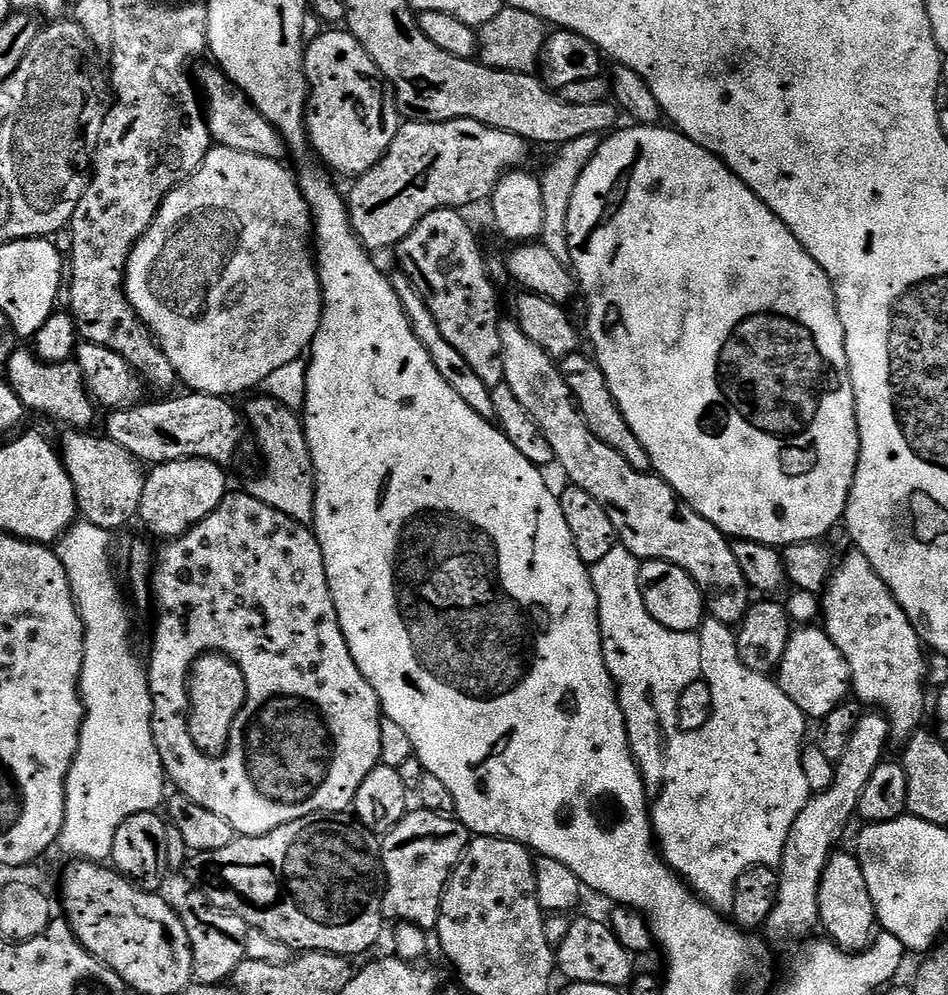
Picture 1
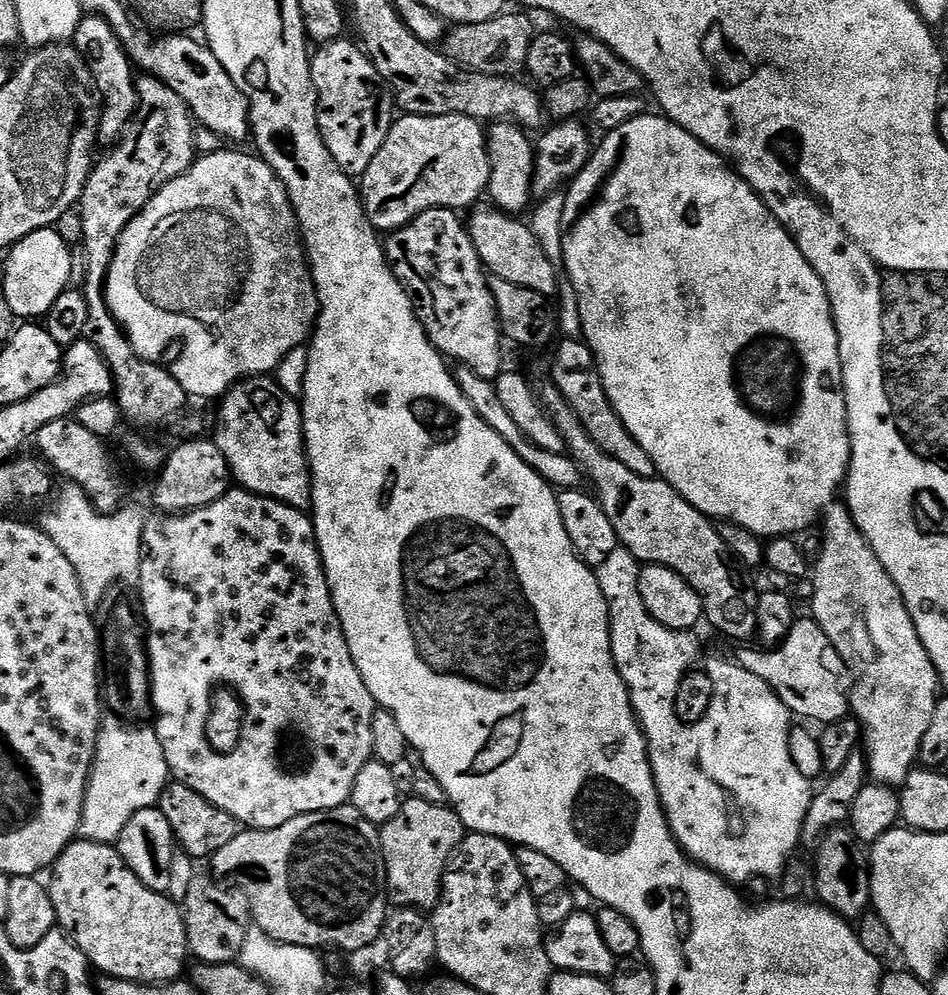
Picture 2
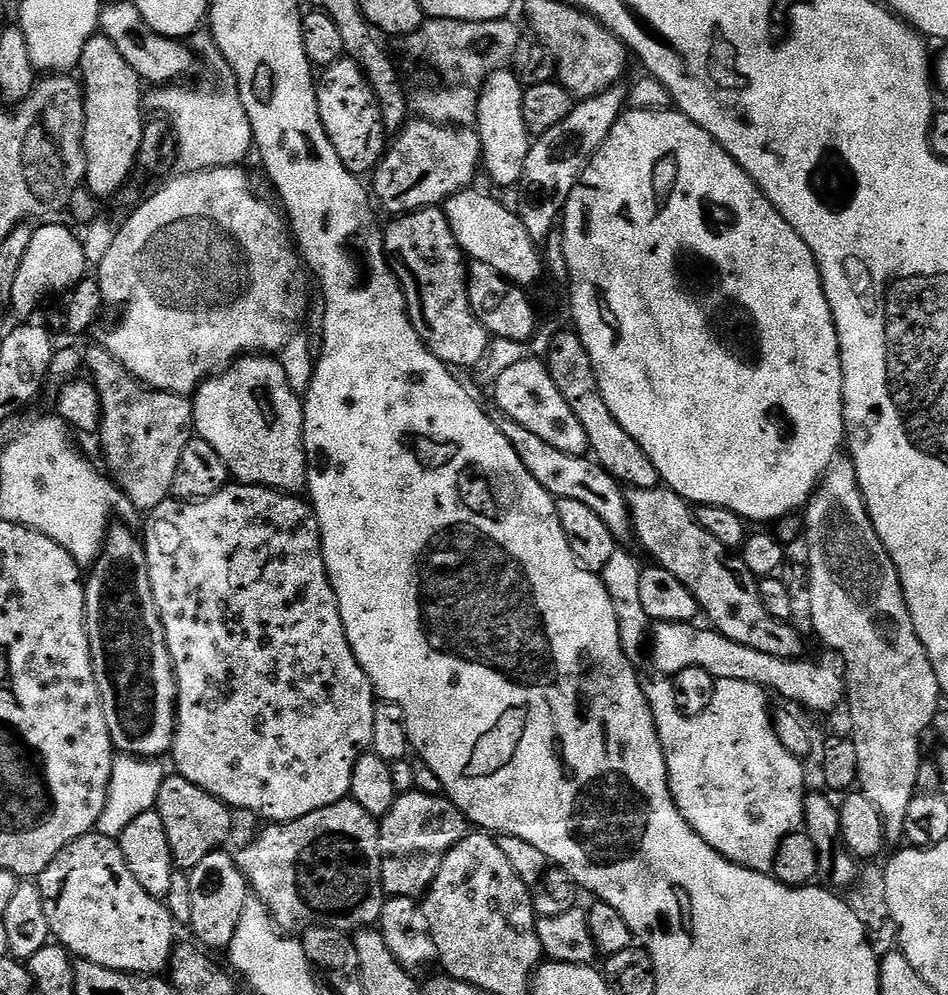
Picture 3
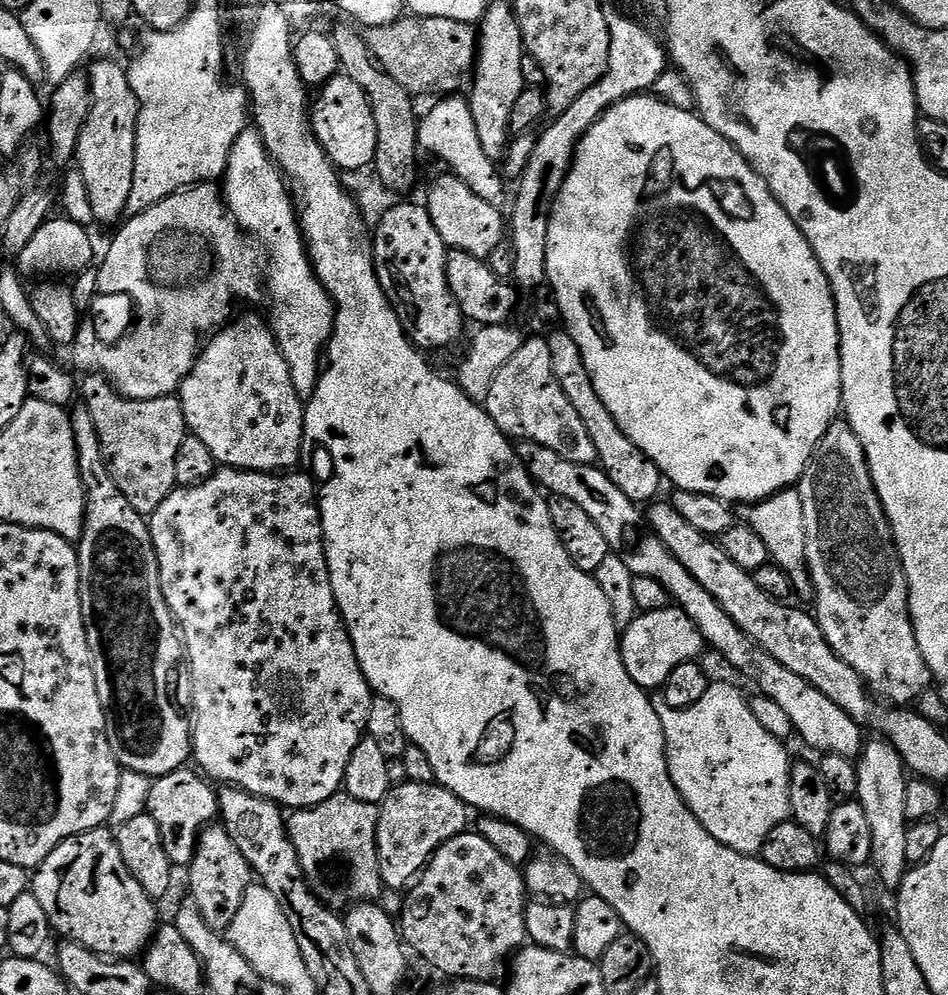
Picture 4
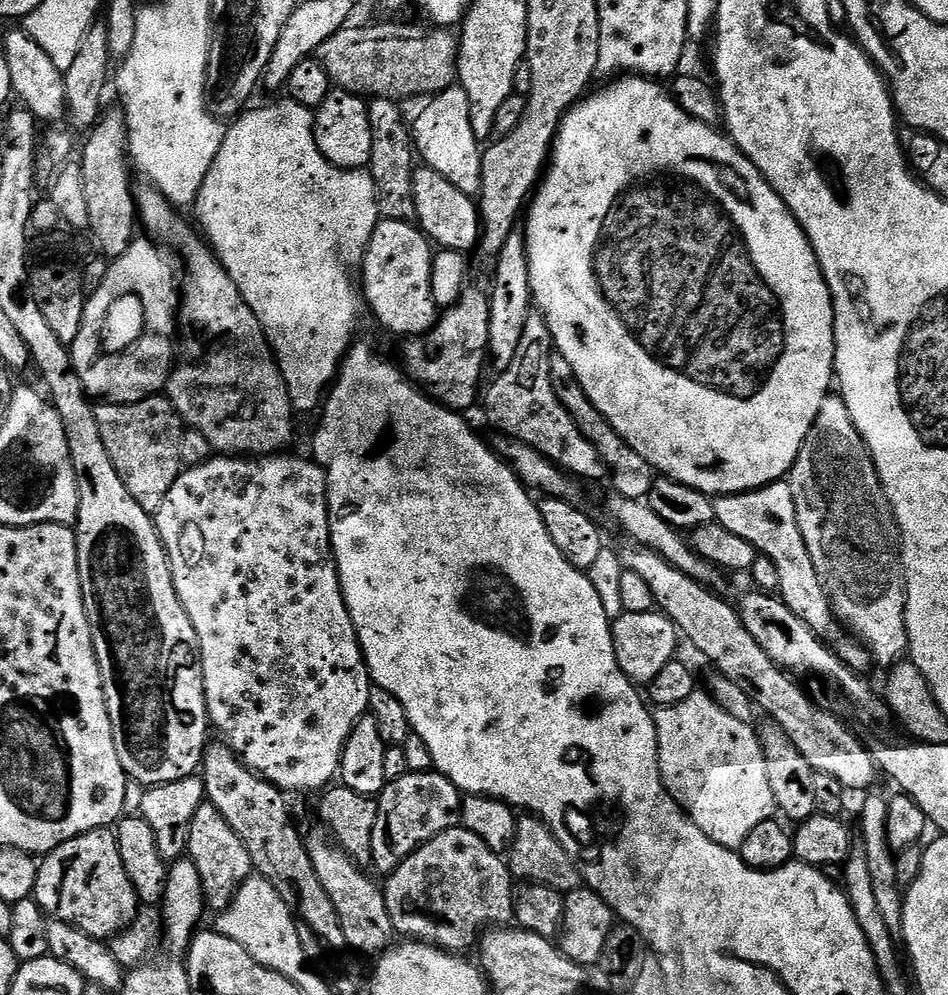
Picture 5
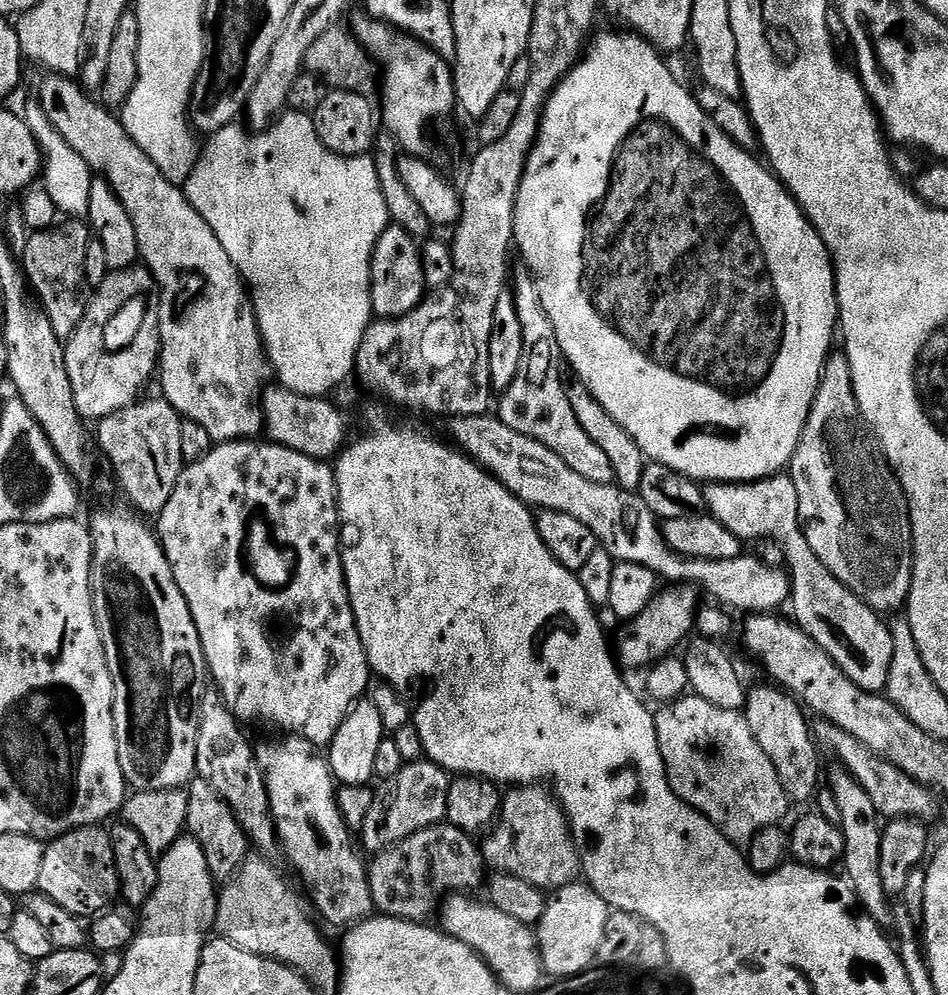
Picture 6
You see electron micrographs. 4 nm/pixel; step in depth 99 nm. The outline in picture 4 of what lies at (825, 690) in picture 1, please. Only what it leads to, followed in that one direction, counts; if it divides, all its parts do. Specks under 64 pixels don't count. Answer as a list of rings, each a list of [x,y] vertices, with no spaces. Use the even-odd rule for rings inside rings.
[[[680,608],[639,613],[621,633],[620,653],[630,678],[645,690],[661,689],[675,667],[693,663],[700,658],[706,645],[701,632]]]

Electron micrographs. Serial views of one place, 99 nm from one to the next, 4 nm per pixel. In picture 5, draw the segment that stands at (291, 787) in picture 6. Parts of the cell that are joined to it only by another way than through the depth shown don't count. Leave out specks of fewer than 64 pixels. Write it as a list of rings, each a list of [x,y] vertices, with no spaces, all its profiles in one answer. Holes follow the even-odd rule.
[[[327,835],[308,836],[306,843],[310,862],[314,862],[314,870],[318,874],[318,882],[326,890],[330,902],[334,902],[334,910],[340,919],[342,934],[346,934],[346,942],[353,953],[387,952],[394,940],[390,914],[386,910],[384,893],[379,883],[375,884],[367,876],[365,869],[347,856],[340,845]]]

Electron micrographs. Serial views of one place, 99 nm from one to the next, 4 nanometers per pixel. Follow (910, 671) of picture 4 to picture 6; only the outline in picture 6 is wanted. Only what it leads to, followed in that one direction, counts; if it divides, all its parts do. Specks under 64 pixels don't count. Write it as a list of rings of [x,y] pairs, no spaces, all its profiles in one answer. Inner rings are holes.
[[[833,351],[824,361],[824,372],[820,375],[820,388],[816,392],[804,433],[796,447],[796,453],[792,456],[790,475],[794,482],[794,490],[798,490],[798,510],[804,536],[810,542],[810,550],[818,554],[818,558],[828,567],[830,574],[834,574],[834,578],[842,581],[851,592],[861,596],[876,612],[889,614],[888,612],[894,611],[895,608],[903,609],[908,603],[912,585],[912,514],[908,509],[908,496],[900,485],[896,472],[888,464],[888,456],[884,453],[884,447],[877,440],[876,433],[872,431],[868,421],[864,419],[863,413],[860,412],[859,400],[852,381],[852,367],[843,351]]]

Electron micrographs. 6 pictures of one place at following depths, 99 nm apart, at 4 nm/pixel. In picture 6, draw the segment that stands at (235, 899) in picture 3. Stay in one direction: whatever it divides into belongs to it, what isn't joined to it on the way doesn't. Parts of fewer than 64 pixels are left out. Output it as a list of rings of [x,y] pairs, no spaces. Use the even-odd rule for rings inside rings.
[[[193,779],[187,785],[188,793],[188,826],[187,831],[202,846],[202,854],[206,854],[206,862],[210,866],[210,874],[217,882],[227,882],[235,876],[250,855],[250,841],[242,830],[242,826],[231,805],[205,780]]]

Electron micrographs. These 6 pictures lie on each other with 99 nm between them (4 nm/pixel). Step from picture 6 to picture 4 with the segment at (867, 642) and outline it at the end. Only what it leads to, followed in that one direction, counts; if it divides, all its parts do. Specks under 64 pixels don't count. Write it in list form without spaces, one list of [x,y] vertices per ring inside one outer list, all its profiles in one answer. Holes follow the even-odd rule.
[[[785,490],[741,507],[739,519],[749,524],[762,538],[768,551],[768,559],[777,564],[787,574],[797,597],[813,595],[812,577],[808,575],[808,555],[806,554],[806,514],[802,514],[802,498],[799,491]]]

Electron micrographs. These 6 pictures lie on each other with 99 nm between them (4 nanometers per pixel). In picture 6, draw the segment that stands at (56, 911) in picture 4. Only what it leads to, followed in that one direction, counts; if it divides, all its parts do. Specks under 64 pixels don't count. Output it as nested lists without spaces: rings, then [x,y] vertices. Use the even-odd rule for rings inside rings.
[[[104,826],[76,828],[51,841],[44,850],[38,888],[58,902],[62,910],[70,910],[78,918],[91,917],[113,907],[120,896],[120,879],[109,829]]]

